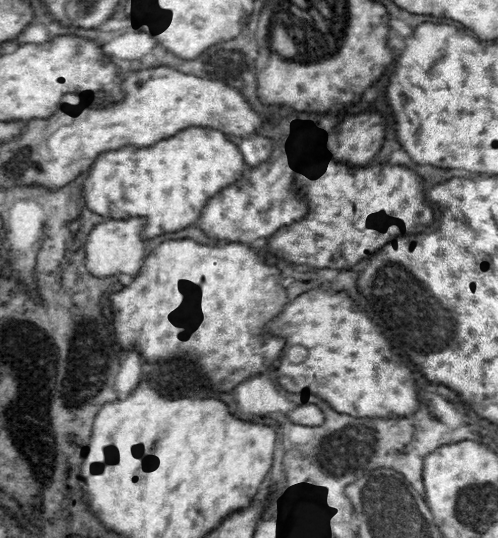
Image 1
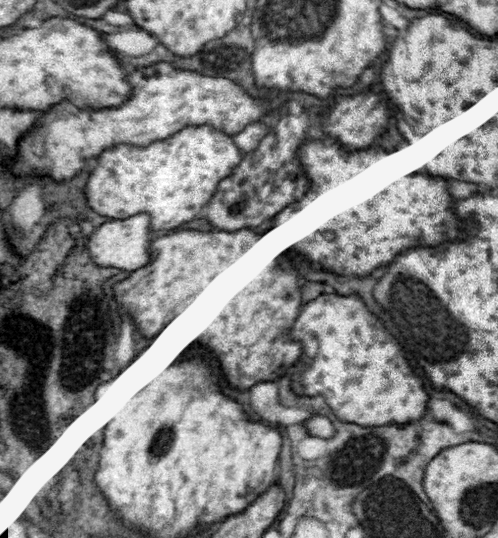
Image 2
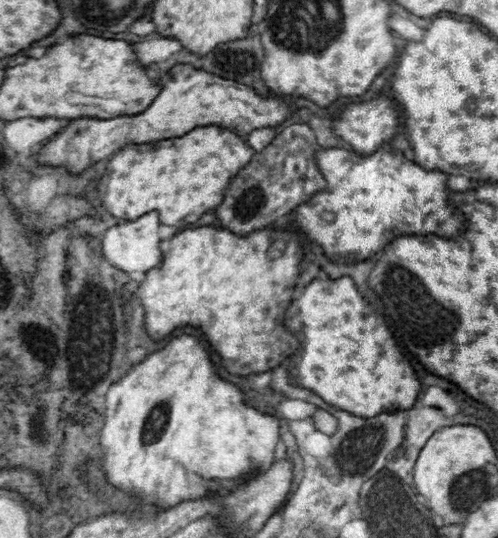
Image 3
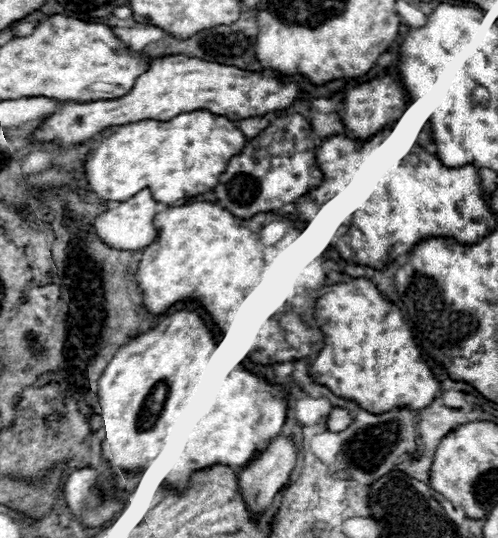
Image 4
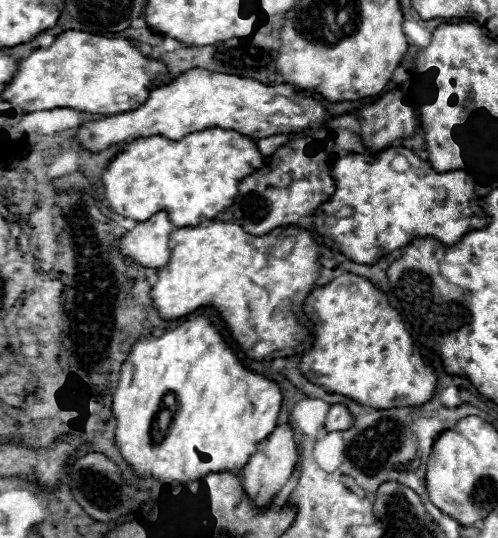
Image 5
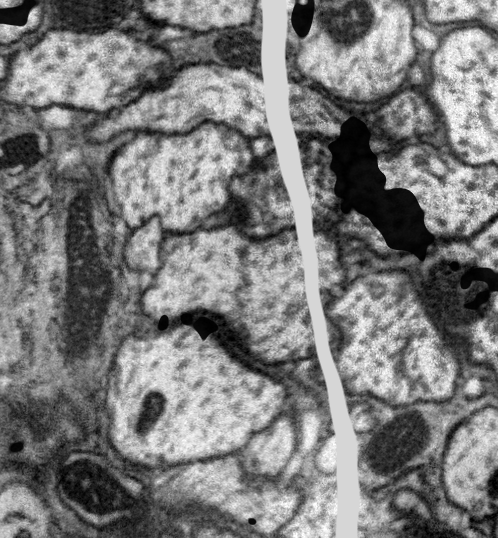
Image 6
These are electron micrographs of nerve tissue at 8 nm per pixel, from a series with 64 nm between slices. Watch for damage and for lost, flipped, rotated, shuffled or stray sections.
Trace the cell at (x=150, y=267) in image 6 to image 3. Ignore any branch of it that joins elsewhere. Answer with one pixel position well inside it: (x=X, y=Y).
(x=136, y=247)

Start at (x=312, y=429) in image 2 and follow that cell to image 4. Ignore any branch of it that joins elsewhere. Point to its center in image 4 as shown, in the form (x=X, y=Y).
(x=339, y=420)

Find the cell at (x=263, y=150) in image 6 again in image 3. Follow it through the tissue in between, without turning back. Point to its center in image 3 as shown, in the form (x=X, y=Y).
(x=258, y=140)

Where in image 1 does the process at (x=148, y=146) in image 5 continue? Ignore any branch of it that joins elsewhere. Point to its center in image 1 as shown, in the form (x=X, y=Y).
(x=167, y=184)

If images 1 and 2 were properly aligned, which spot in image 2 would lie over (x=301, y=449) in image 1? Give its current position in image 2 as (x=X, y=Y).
(x=303, y=462)

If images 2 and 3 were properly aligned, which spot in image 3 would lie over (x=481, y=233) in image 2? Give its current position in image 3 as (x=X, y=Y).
(x=464, y=224)

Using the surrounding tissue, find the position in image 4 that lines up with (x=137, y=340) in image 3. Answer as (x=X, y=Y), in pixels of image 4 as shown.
(x=129, y=323)

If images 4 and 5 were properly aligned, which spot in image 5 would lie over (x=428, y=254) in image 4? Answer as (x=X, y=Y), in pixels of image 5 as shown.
(x=414, y=250)

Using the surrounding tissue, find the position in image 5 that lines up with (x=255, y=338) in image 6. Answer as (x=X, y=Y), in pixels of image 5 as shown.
(x=256, y=328)

